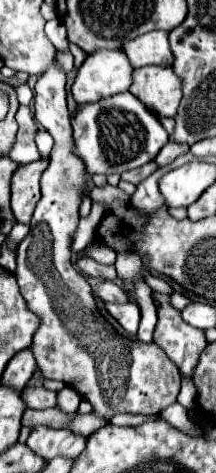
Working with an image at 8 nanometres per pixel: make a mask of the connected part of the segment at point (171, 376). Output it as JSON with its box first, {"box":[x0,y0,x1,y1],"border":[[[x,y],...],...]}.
{"box":[16,61,180,419],"border":[[[52,61],[52,65],[42,73],[34,87],[34,119],[54,137],[54,149],[50,153],[50,163],[46,171],[42,173],[42,199],[36,205],[30,233],[28,237],[18,245],[18,269],[16,279],[20,285],[20,291],[28,303],[28,307],[42,319],[40,329],[34,333],[32,351],[38,363],[38,369],[46,379],[56,379],[78,391],[86,401],[94,405],[94,415],[110,419],[116,413],[138,413],[138,415],[158,415],[162,409],[172,405],[176,401],[176,395],[180,391],[180,373],[172,365],[172,361],[156,347],[156,343],[142,343],[138,339],[124,339],[120,333],[112,329],[110,323],[104,321],[104,317],[98,313],[92,287],[86,283],[80,271],[72,265],[72,239],[78,227],[78,207],[82,203],[82,195],[86,193],[86,179],[88,171],[84,167],[84,161],[74,151],[74,139],[72,139],[72,123],[70,123],[70,111],[66,107],[66,73],[62,67]]]}

